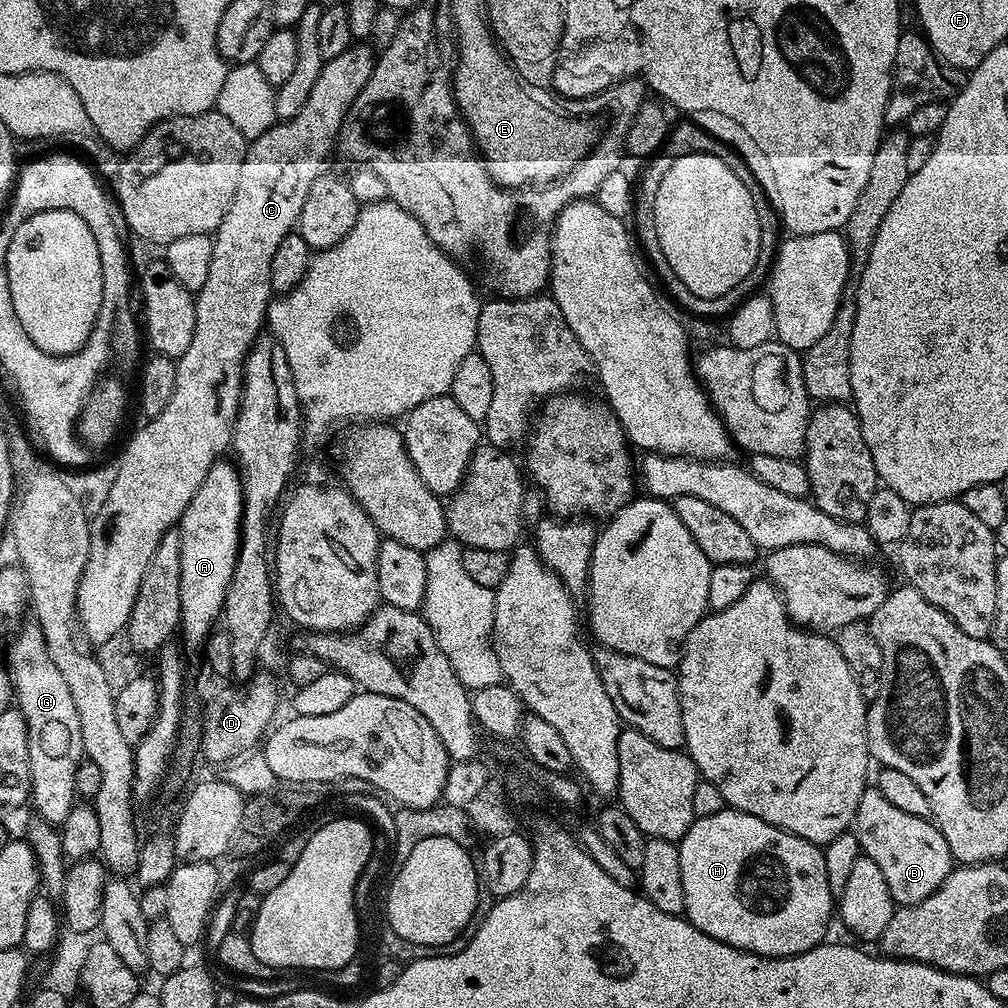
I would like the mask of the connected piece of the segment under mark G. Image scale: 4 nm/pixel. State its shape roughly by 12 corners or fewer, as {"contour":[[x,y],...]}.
{"contour":[[34,612],[6,654],[27,724],[30,797],[64,824],[81,719]]}

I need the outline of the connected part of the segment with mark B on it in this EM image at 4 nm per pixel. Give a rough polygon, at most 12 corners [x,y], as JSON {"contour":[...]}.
{"contour":[[875,786],[858,802],[860,851],[882,870],[893,905],[917,904],[954,861],[931,819]]}

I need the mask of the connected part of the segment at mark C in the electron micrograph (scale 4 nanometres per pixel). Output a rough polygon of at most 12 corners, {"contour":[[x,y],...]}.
{"contour":[[377,57],[248,145],[166,410],[118,456],[76,595],[93,645],[229,451],[244,364]]}

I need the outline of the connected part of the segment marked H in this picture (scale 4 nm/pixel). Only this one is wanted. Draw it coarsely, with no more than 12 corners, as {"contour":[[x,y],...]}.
{"contour":[[724,807],[678,841],[684,916],[797,956],[834,920],[821,845]]}

